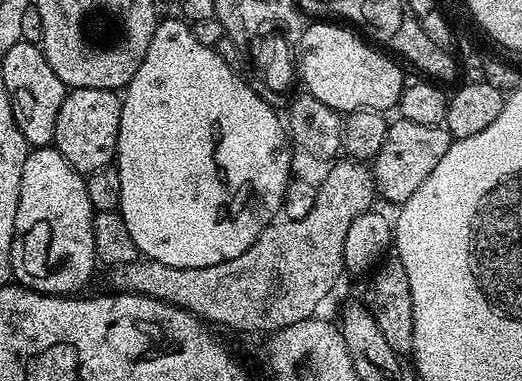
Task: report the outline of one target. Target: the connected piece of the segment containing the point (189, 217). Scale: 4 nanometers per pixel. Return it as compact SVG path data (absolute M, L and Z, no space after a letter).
M161 19L154 30L154 38L150 38L150 47L146 49L146 58L142 58L142 66L138 66L138 74L130 78L128 87L123 89L120 105L120 129L118 130L118 146L114 167L118 170L118 178L122 178L122 202L118 209L120 217L126 222L130 234L134 237L134 246L138 246L141 257L157 260L166 266L214 266L223 260L238 258L238 254L246 254L250 246L266 230L268 224L277 219L284 206L284 191L292 172L293 145L286 131L285 121L247 84L241 73L230 70L226 62L215 48L202 46L198 38L194 38L191 27L183 19Z

